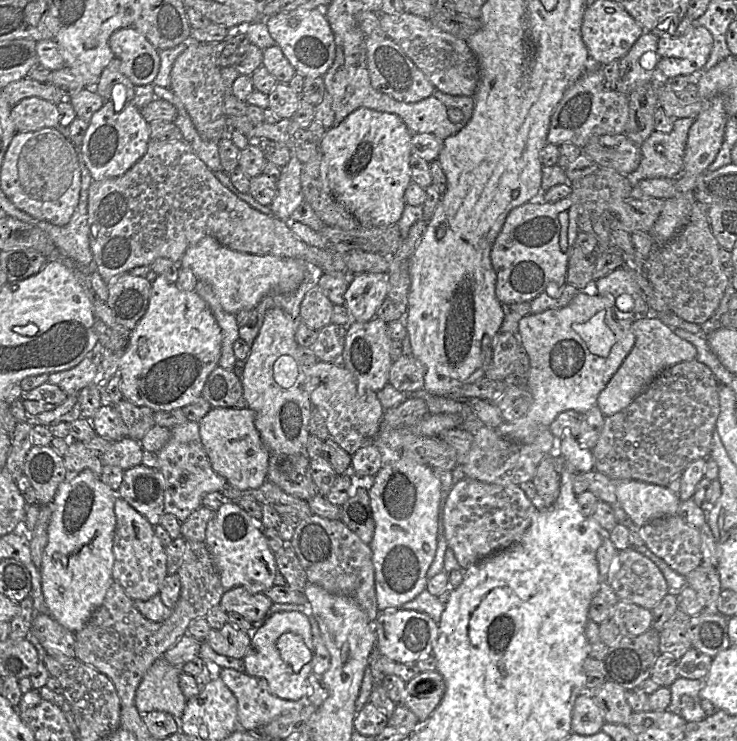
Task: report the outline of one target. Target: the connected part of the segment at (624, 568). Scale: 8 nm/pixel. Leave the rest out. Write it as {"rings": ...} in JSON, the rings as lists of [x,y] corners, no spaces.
{"rings":[[[634,547],[618,552],[618,570],[609,585],[620,601],[652,610],[668,592],[658,567]]]}

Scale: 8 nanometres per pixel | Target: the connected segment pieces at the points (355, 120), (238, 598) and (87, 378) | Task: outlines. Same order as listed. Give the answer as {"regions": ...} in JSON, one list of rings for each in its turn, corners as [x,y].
{"regions":[[[[360,107],[348,115],[340,124],[328,129],[320,143],[320,151],[326,162],[326,174],[334,198],[362,225],[385,227],[396,224],[402,217],[404,194],[412,181],[410,157],[411,138],[403,120],[392,113]]],[[[243,586],[224,591],[220,606],[227,612],[236,612],[251,623],[265,617],[273,602],[265,593],[252,594]]],[[[84,358],[69,370],[50,373],[48,382],[57,385],[67,395],[71,395],[96,382],[97,379],[98,366],[89,358]]]]}

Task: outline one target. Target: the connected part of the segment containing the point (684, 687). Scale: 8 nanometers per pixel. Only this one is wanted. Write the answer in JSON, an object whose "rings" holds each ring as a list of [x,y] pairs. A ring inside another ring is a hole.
{"rings":[[[678,677],[670,686],[671,701],[668,711],[684,718],[688,723],[699,722],[707,717],[701,707],[699,691],[703,680]]]}

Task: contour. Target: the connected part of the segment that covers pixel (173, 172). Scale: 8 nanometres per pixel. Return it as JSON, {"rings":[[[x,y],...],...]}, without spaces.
{"rings":[[[150,140],[148,142],[147,151],[145,154],[123,175],[114,178],[94,180],[91,183],[88,191],[88,234],[90,247],[93,254],[93,262],[97,265],[97,271],[99,272],[100,276],[108,284],[120,274],[127,273],[137,266],[151,265],[157,258],[160,257],[168,258],[173,262],[178,262],[182,258],[187,248],[206,236],[212,236],[216,238],[221,244],[235,251],[255,255],[273,255],[277,257],[300,258],[306,261],[309,266],[318,267],[324,274],[342,273],[347,276],[350,282],[354,277],[354,274],[348,270],[346,263],[341,257],[341,254],[330,250],[323,250],[304,243],[294,234],[287,223],[283,222],[276,216],[269,216],[260,212],[259,210],[250,206],[247,202],[240,199],[236,194],[230,191],[218,180],[218,178],[214,175],[214,172],[193,152],[187,143],[180,140]]]}

